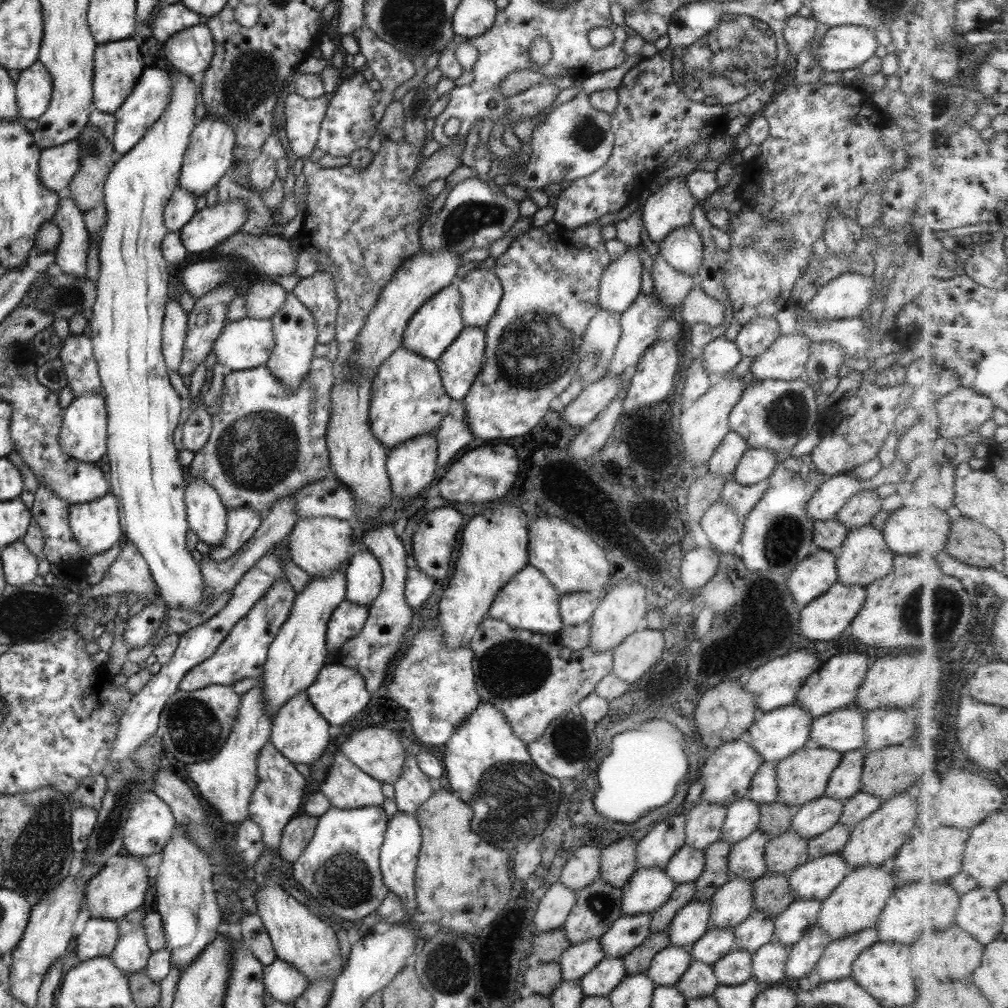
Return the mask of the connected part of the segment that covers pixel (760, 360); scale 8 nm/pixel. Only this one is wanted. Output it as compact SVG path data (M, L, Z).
M802 334L779 336L750 365L754 379L795 380L803 377L811 341Z

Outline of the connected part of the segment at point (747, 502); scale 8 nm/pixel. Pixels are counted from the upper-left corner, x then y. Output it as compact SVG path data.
M728 480L721 489L720 498L723 499L728 507L731 507L741 518L759 500L765 490L767 481L762 480L749 486L741 486L733 480Z

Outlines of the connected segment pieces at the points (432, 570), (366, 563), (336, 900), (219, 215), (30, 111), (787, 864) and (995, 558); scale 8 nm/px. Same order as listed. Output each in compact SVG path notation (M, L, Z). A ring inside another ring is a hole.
M435 508L427 512L419 521L417 530L412 534L412 551L416 568L431 578L445 578L449 572L449 556L455 546L455 536L465 520L459 518L459 512L453 508Z
M357 546L344 567L345 598L359 606L370 605L381 590L382 572L377 559L364 547Z
M332 807L327 810L325 814L319 816L317 819L317 824L310 842L306 845L305 850L299 856L299 859L295 863L291 864L291 872L293 878L299 886L303 886L313 898L317 898L325 908L331 908L335 916L339 916L343 920L361 920L363 917L366 917L368 914L371 914L376 908L383 902L385 895L388 893L388 890L385 888L385 885L382 881L382 876L380 875L380 868L378 865L379 862L379 852L380 847L383 842L384 832L386 831L386 815L381 807L366 807L366 808L355 808L355 809L337 809Z
M235 199L228 203L217 203L213 207L203 207L196 210L194 215L178 230L181 244L183 248L189 252L203 252L217 246L221 241L224 241L228 236L237 232L240 226L247 220L247 212L243 203Z
M39 61L18 72L15 83L19 118L37 120L51 101L52 82L46 68Z
M791 830L770 838L764 851L766 870L787 874L803 864L807 860L807 842Z
M955 506L948 510L948 514L952 520L952 531L946 544L947 553L979 568L1003 564L1006 554L1002 536L985 524L966 517Z

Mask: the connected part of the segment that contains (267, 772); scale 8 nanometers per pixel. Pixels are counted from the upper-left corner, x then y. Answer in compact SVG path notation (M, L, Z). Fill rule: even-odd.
M269 741L258 752L257 757L257 785L251 794L247 806L247 819L260 828L260 840L265 850L275 851L279 847L279 840L283 827L289 823L301 807L305 779L295 770L291 764Z

